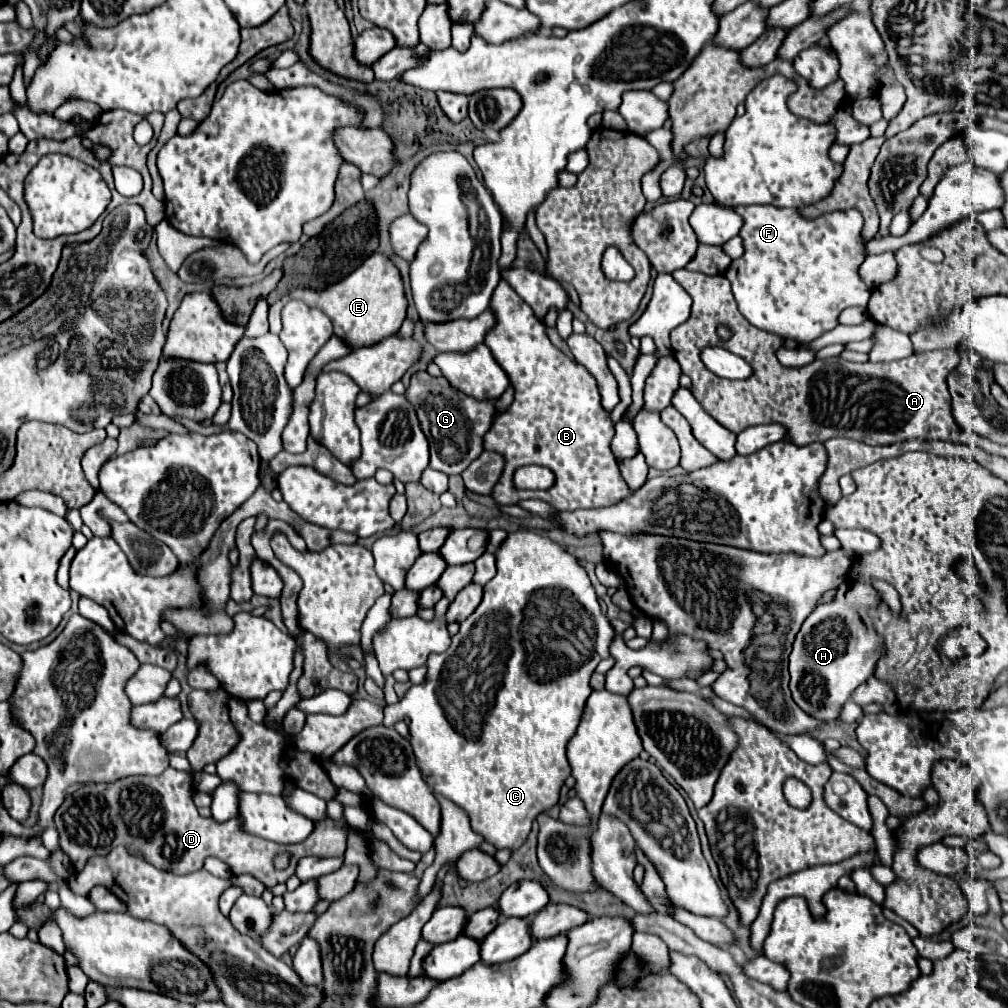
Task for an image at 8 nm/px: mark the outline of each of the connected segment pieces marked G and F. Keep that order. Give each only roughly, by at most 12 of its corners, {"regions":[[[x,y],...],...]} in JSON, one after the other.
{"regions":[[[410,377],[430,467],[460,475],[482,453],[496,401],[446,377]],[[738,205],[724,275],[754,327],[808,343],[870,289],[860,211]]]}

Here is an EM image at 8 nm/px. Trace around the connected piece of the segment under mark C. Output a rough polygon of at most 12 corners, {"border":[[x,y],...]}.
{"border":[[508,533],[482,603],[384,707],[430,787],[516,851],[558,803],[614,629]]}

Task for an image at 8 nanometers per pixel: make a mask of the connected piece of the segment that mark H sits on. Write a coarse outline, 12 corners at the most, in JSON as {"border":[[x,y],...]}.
{"border":[[844,583],[790,653],[790,691],[836,719],[874,671],[882,639],[852,609],[878,591]]}

